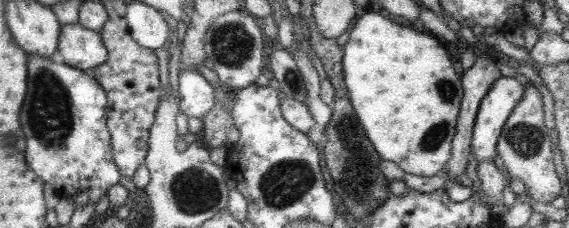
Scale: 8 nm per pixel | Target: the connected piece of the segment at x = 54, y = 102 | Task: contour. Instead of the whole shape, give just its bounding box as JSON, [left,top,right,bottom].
[20,56,119,209]

